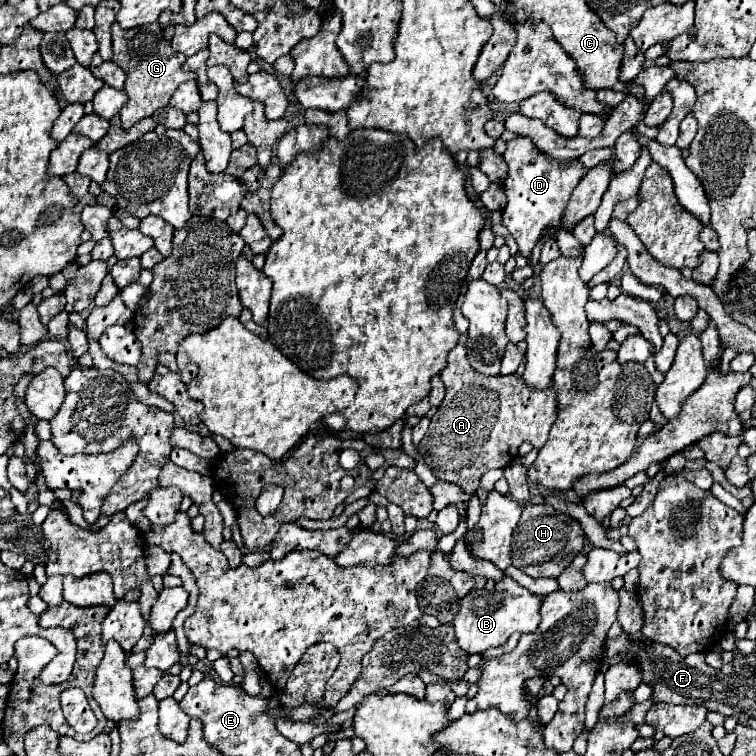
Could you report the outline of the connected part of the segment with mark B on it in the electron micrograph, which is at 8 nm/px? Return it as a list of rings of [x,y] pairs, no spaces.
[[[509,575],[495,583],[493,591],[473,589],[463,601],[461,609],[453,621],[459,647],[469,653],[485,653],[489,647],[503,645],[513,633],[533,633],[541,623],[539,615],[541,597],[521,587]]]

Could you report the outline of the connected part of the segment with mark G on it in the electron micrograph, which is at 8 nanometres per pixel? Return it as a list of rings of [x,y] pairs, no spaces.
[[[117,23],[111,25],[113,35],[113,61],[127,73],[125,81],[125,93],[129,95],[127,105],[121,109],[121,127],[129,129],[139,119],[151,117],[159,107],[167,107],[171,95],[175,89],[187,81],[194,79],[194,73],[186,73],[182,70],[187,57],[182,53],[175,53],[169,45],[169,41],[163,37],[161,25],[149,23],[135,29],[121,29]]]

